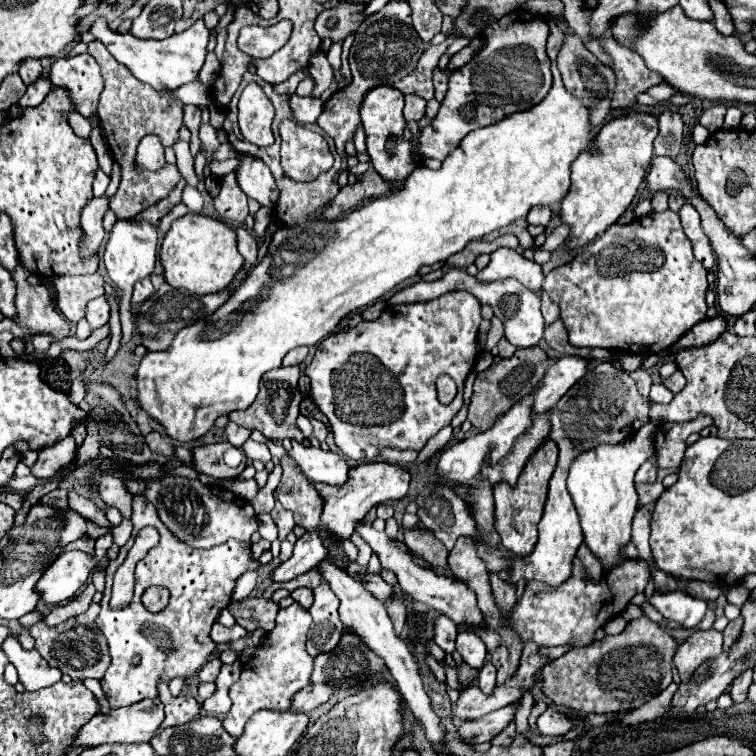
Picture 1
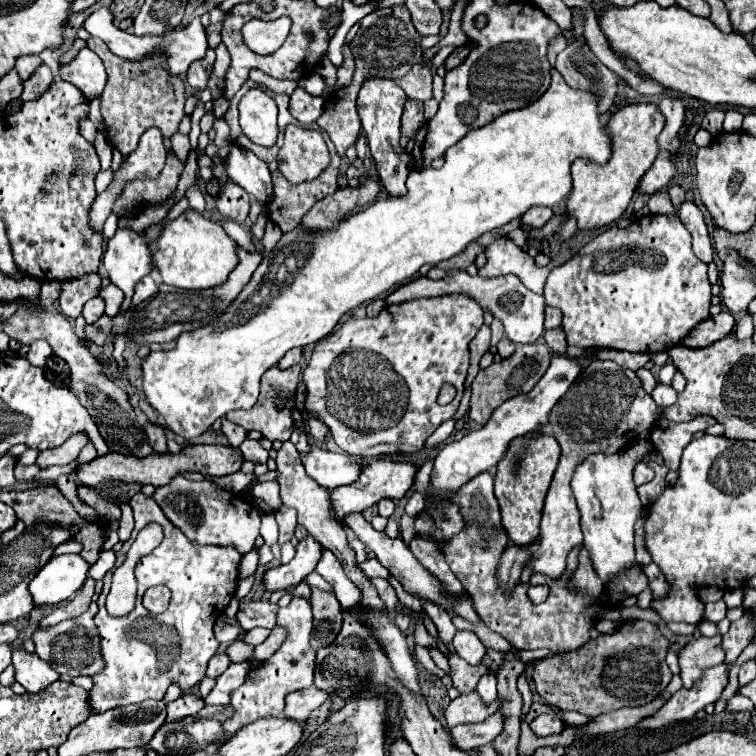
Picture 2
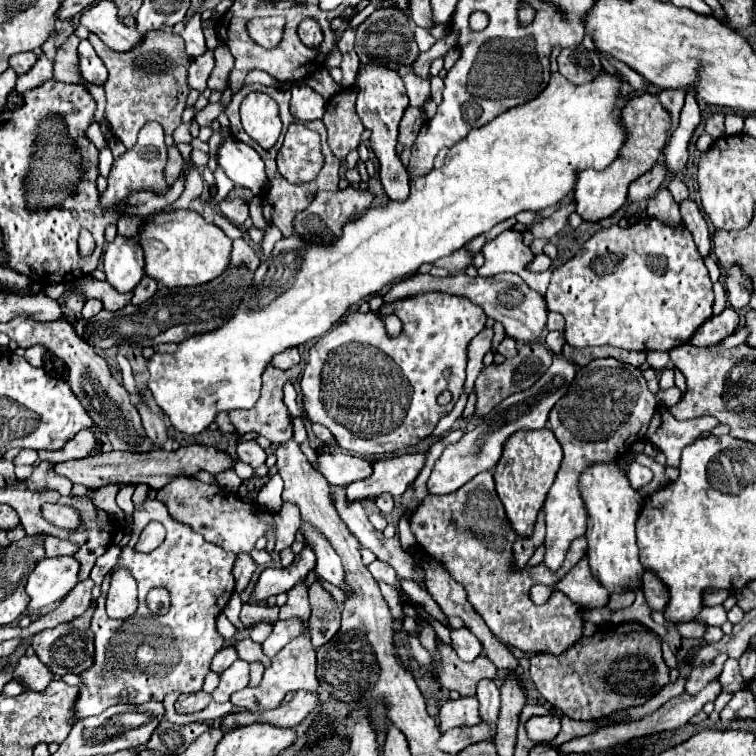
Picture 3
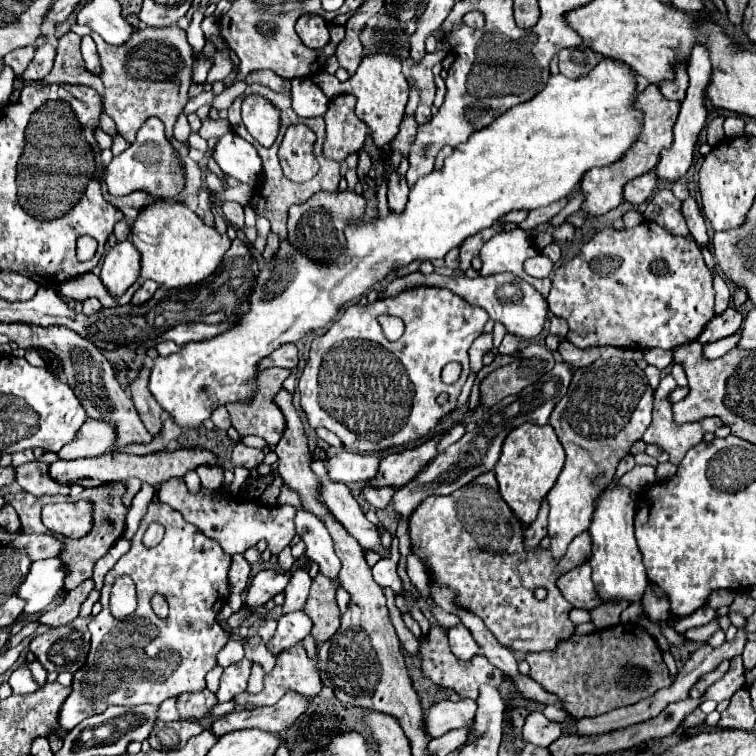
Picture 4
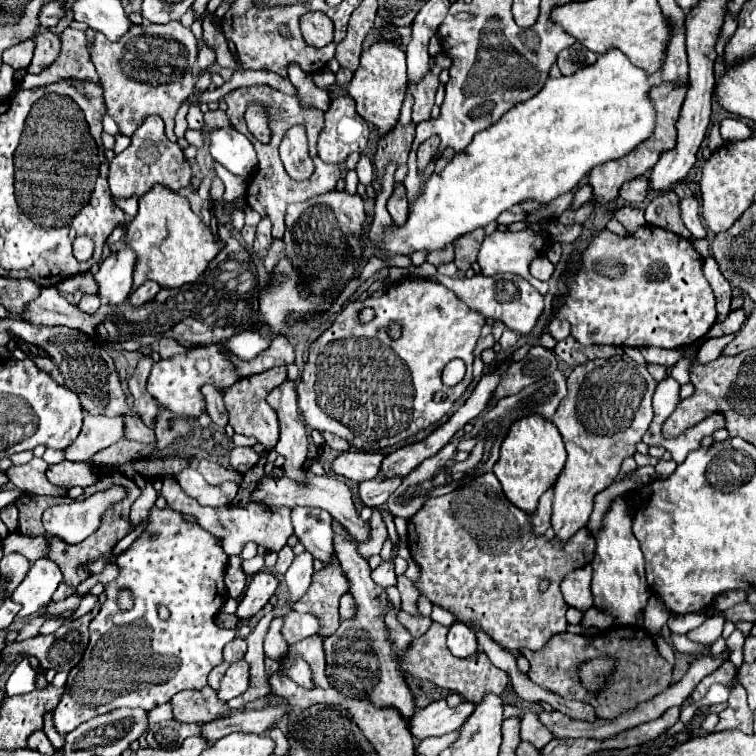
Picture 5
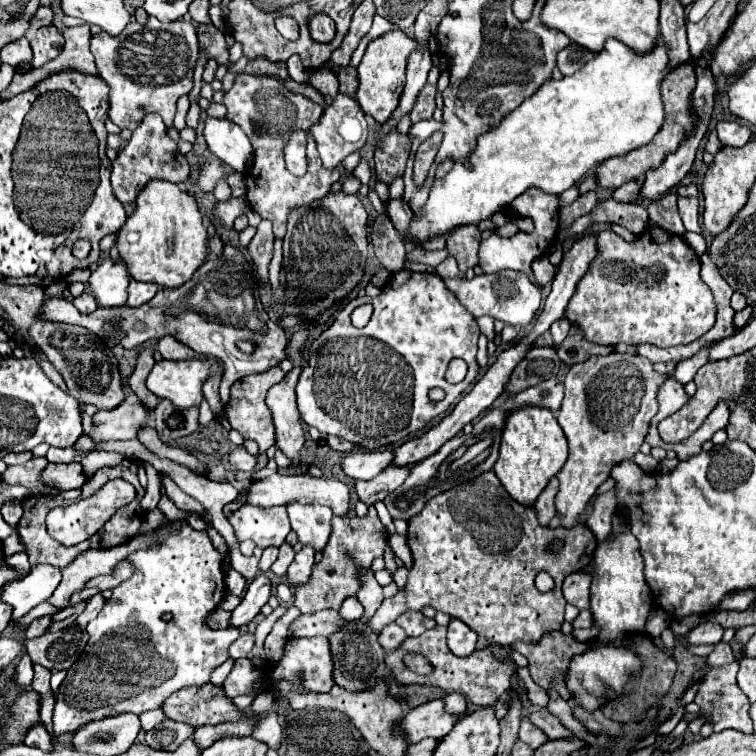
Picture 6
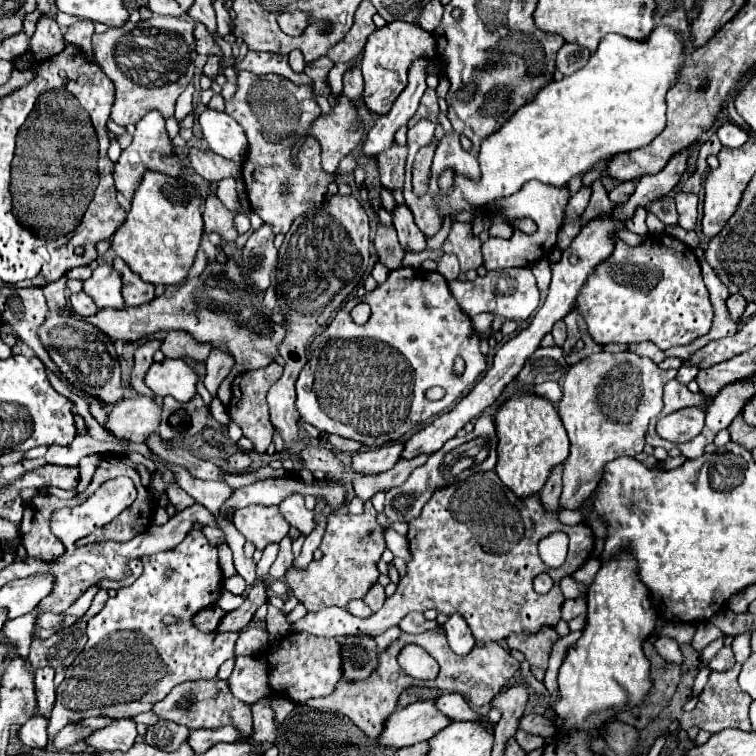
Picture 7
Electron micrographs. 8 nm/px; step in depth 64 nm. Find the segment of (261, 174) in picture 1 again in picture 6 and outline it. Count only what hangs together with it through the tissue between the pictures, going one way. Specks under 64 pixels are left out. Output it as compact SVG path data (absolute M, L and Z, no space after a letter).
M206 118L204 136L210 152L234 172L244 174L252 166L254 148L242 128L238 128L232 120Z

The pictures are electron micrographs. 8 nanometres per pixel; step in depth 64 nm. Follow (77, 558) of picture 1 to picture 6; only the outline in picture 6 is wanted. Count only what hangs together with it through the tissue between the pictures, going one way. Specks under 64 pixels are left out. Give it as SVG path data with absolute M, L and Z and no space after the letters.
M36 564L26 578L10 582L2 592L2 600L14 608L12 620L26 616L34 606L46 602L58 584L60 568L50 564Z

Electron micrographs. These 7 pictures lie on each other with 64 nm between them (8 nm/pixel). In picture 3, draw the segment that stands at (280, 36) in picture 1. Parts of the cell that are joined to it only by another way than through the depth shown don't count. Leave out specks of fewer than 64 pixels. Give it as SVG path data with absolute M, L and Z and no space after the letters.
M282 16L274 18L252 18L248 22L248 34L258 46L278 46L286 28Z

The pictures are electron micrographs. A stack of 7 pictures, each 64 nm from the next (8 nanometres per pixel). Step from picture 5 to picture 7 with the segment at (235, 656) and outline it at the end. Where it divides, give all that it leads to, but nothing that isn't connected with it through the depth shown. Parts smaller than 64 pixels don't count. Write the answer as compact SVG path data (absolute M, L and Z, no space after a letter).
M250 626L240 632L240 638L236 640L234 654L236 656L254 656L256 652L264 650L268 646L268 634L262 628Z

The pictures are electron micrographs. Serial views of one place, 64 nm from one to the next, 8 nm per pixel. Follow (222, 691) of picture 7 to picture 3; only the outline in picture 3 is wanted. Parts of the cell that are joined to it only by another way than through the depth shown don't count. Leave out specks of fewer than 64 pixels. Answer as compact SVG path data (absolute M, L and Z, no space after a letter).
M194 692L194 694L180 694L176 700L174 708L178 714L190 714L190 712L200 712L212 702L212 696L206 692Z

